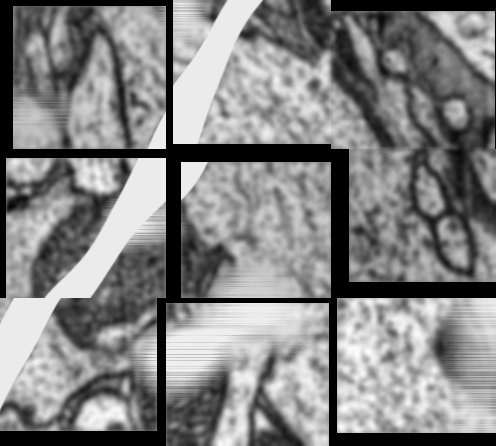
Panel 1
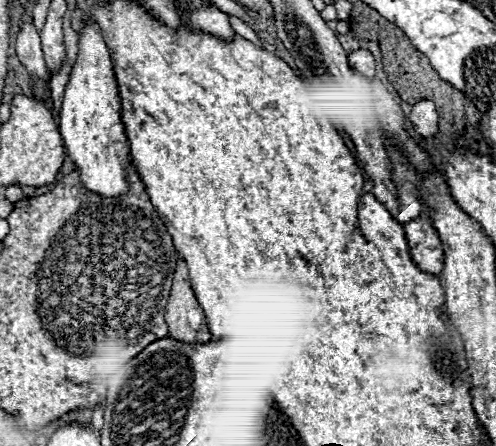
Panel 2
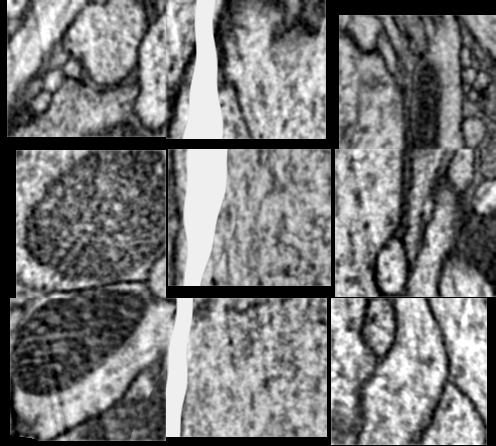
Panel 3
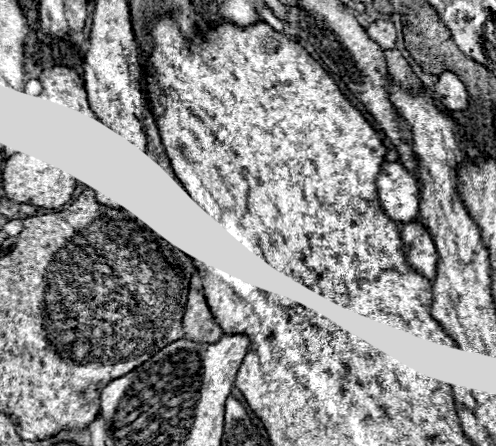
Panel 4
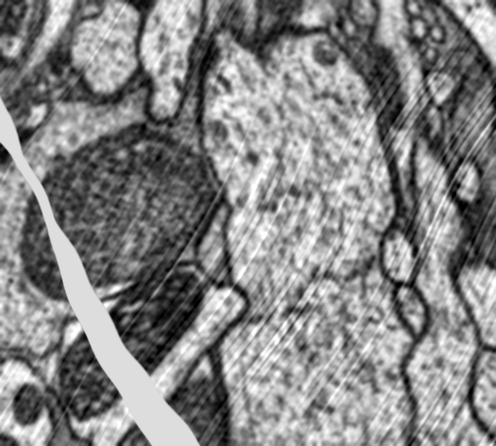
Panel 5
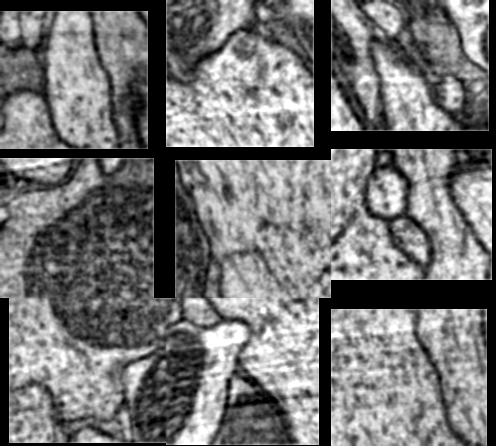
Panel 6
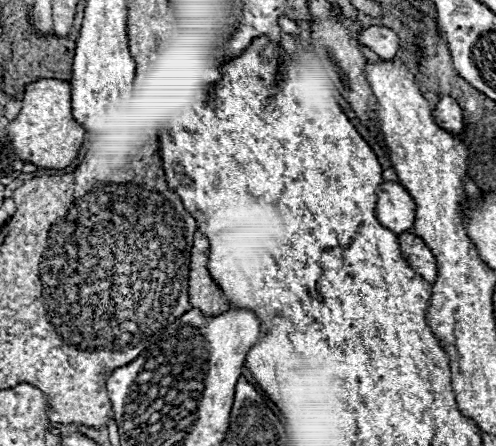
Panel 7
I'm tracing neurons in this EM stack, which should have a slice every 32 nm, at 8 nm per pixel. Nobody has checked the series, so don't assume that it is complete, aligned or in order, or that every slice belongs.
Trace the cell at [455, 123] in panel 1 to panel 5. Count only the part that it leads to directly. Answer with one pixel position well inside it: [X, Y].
[465, 180]

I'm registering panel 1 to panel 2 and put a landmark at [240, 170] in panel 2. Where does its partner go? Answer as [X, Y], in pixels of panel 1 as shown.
[302, 176]

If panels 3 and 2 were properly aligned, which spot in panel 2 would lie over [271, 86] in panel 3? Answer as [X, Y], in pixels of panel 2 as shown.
[190, 100]

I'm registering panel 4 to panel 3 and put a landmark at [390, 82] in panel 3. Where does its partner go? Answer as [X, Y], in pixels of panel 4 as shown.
[284, 38]

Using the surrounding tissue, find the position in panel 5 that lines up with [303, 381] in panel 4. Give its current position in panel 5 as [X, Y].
[275, 386]

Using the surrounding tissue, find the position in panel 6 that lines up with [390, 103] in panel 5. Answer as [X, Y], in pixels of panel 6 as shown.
[337, 42]

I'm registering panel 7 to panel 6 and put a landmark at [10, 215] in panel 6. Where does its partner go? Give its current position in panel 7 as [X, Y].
[19, 207]

